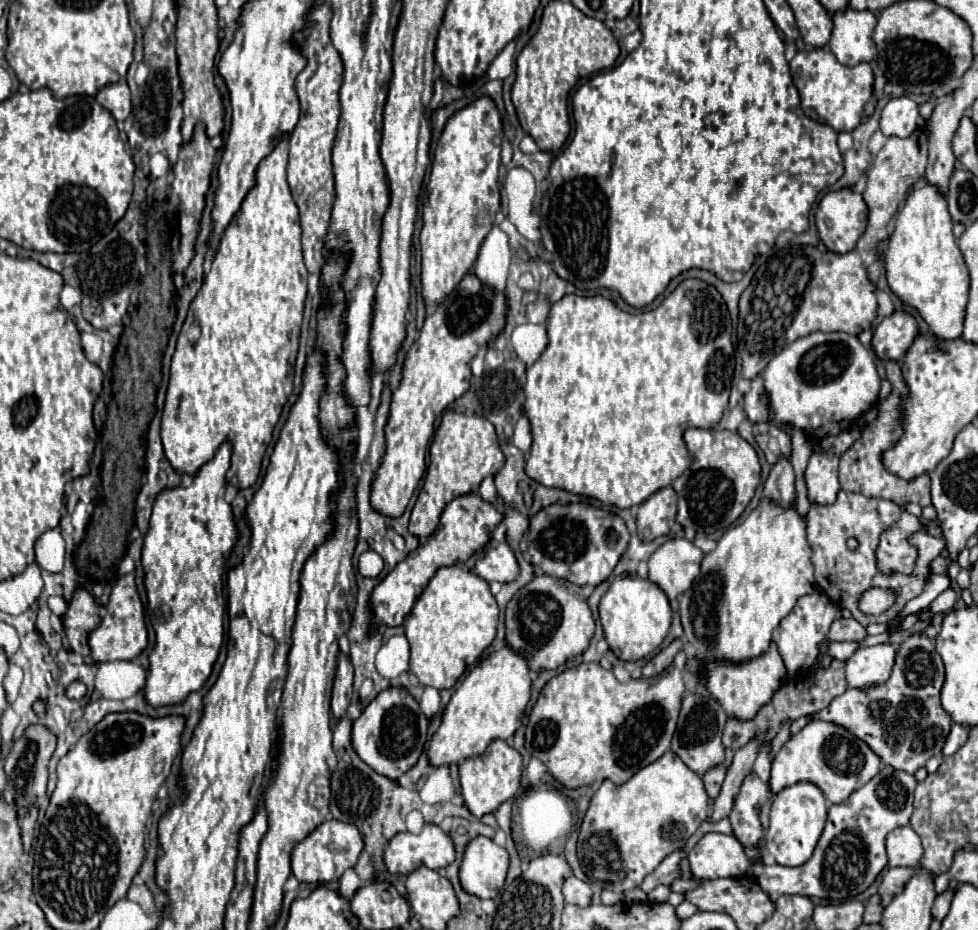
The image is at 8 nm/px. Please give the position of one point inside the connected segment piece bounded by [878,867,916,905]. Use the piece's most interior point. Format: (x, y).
(893, 881)

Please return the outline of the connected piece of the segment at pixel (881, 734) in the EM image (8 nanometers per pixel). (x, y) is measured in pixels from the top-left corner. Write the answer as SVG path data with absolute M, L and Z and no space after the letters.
M910 635L900 647L894 671L884 685L868 689L848 687L832 705L816 713L812 719L832 721L856 737L890 767L916 773L930 757L942 757L944 741L950 733L952 719L940 703L940 689L944 685L944 665L934 649L934 643L924 635Z

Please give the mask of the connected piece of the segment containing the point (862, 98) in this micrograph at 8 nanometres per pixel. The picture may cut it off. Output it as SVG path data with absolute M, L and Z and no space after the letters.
M816 47L796 53L796 57L790 61L790 71L800 93L802 109L810 119L828 123L836 131L854 131L860 125L874 85L872 67L868 63L846 67L838 63L828 47Z

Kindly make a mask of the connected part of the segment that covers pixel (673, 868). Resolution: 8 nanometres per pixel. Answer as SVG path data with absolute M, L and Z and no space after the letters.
M674 851L672 855L668 855L660 865L658 865L658 869L654 871L654 873L650 873L644 881L642 881L642 885L640 885L640 889L644 891L644 893L650 893L656 885L668 885L668 883L672 883L674 879L678 879L680 877L680 859L682 857L686 857L686 853L684 851Z

